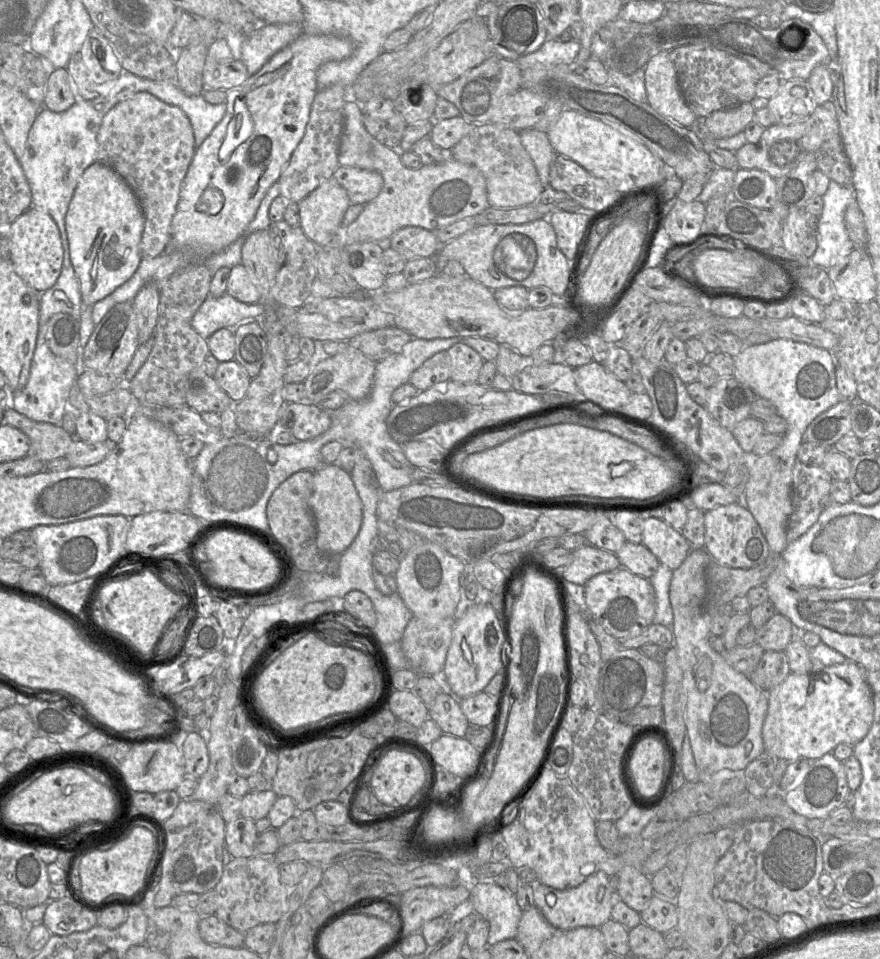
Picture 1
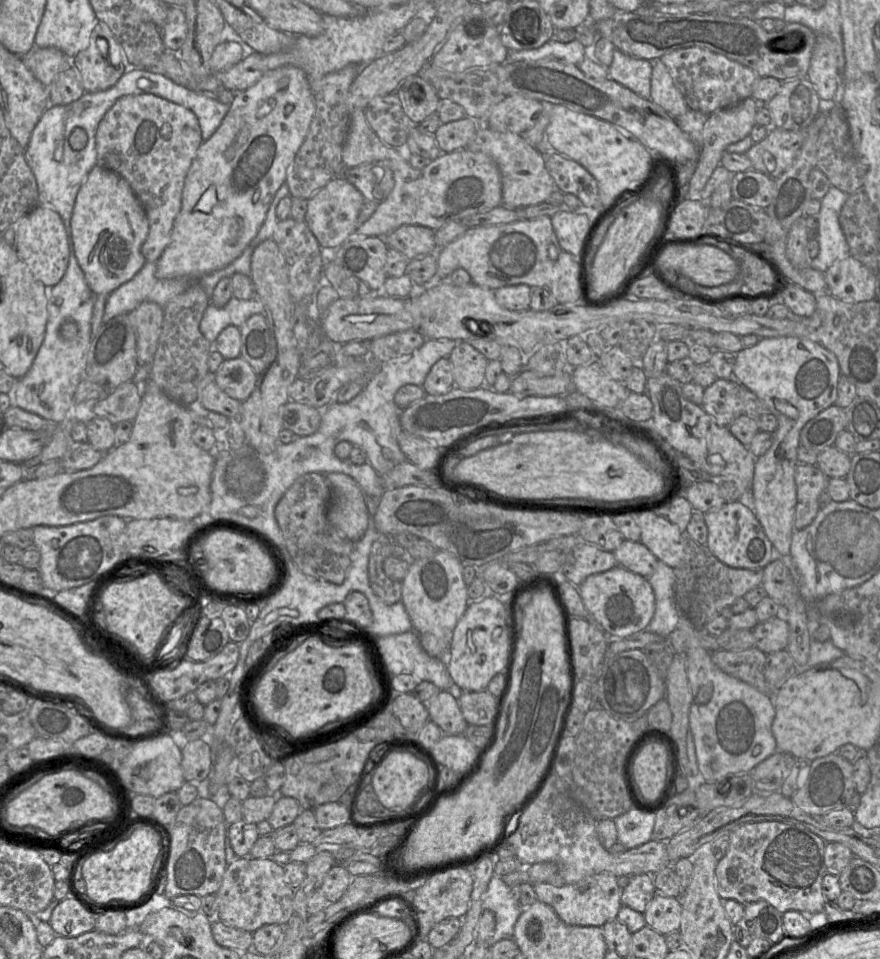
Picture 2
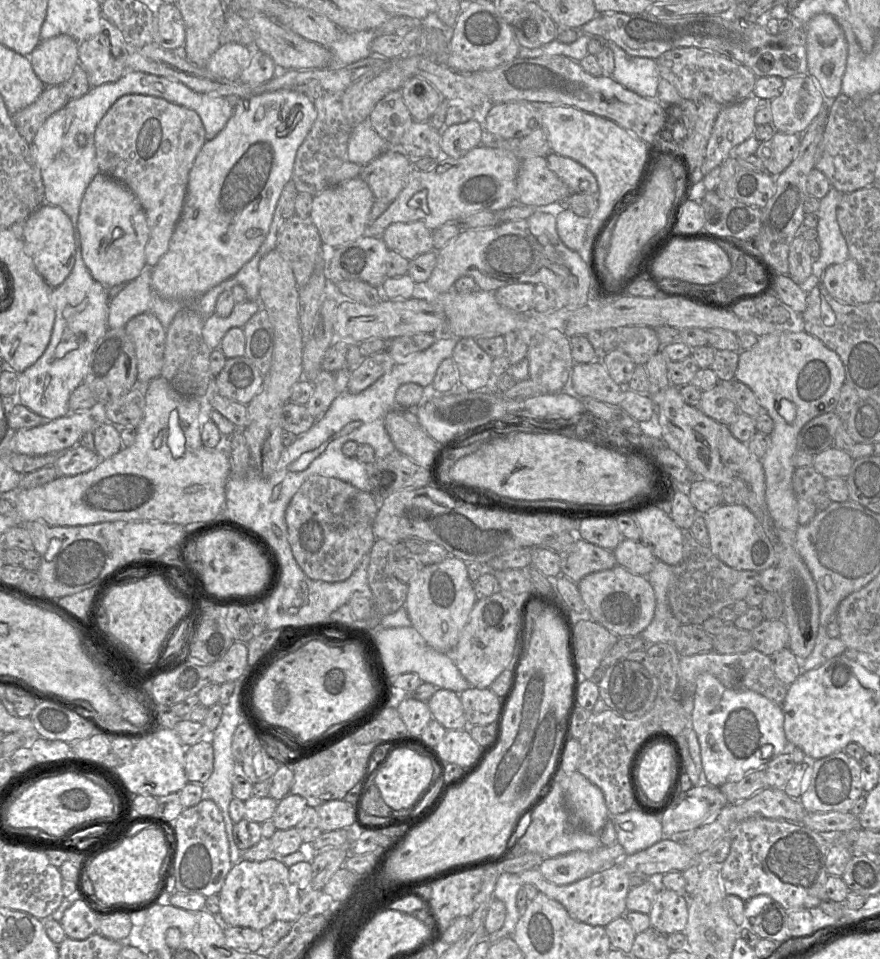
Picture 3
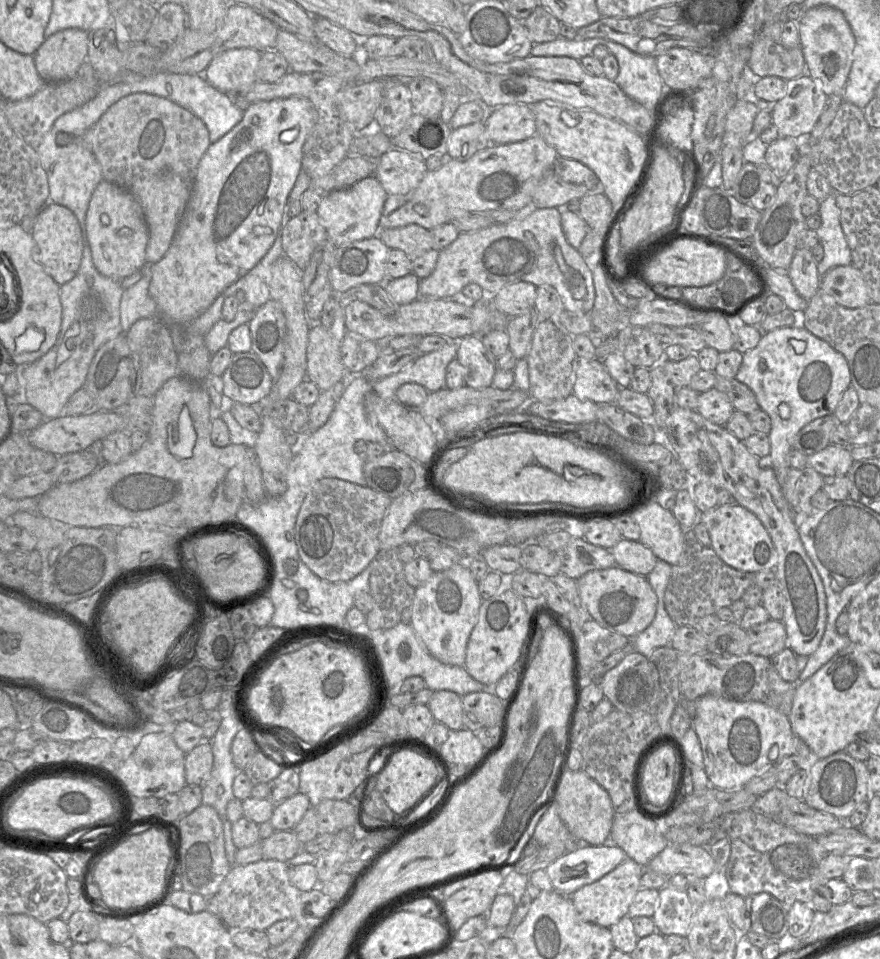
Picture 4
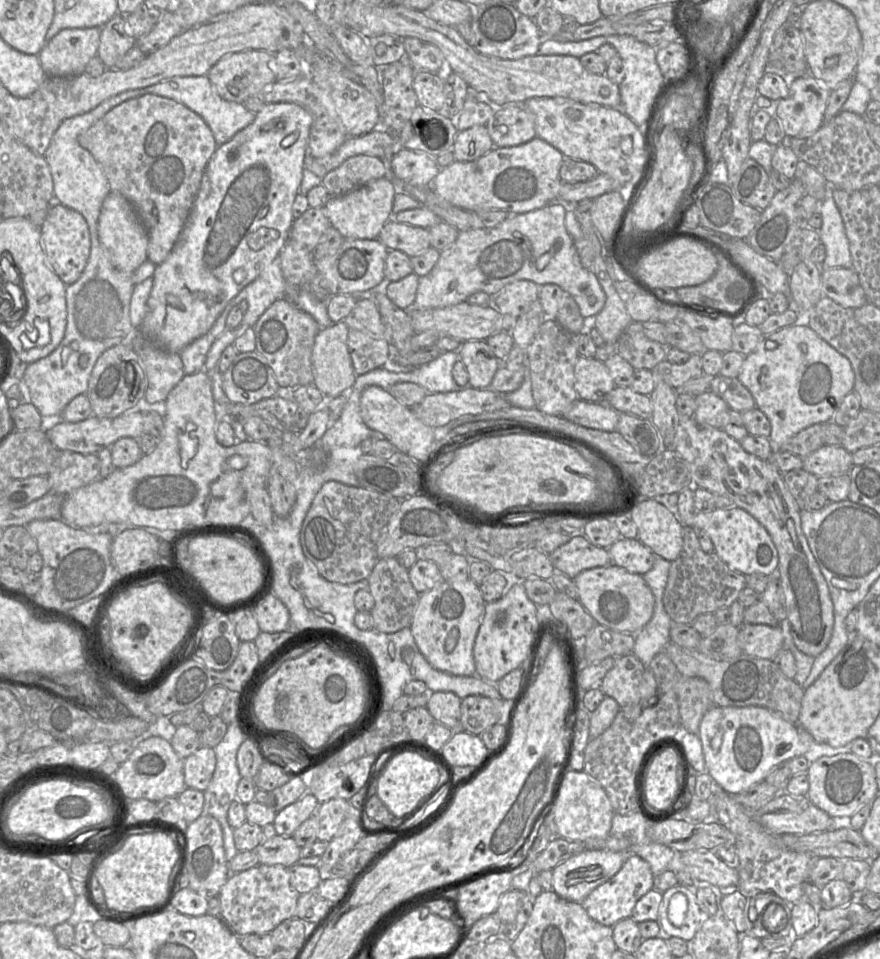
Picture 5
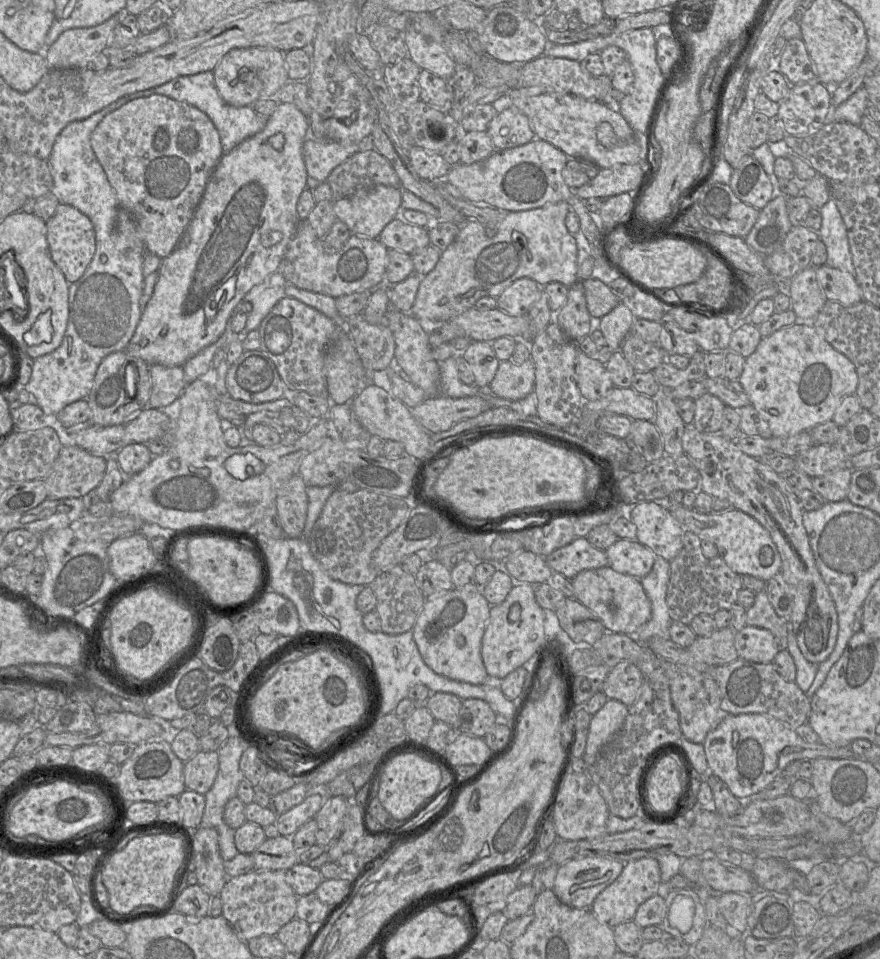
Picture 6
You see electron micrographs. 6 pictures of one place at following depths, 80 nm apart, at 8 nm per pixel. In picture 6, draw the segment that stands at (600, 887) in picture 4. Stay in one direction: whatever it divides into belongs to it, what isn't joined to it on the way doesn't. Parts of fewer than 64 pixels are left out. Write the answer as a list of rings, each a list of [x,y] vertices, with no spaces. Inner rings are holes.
[[[657,859],[631,860],[625,863],[618,878],[596,897],[590,910],[600,923],[614,928],[621,923],[633,920],[638,907],[650,897],[658,894],[661,883],[661,870]]]

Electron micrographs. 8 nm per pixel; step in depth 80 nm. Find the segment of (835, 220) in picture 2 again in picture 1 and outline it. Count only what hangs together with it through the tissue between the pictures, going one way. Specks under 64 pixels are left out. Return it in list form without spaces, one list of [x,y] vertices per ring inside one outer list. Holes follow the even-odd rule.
[[[831,180],[822,196],[823,211],[818,218],[817,248],[810,261],[813,265],[828,269],[854,250],[845,224],[847,207],[854,201],[854,191]]]

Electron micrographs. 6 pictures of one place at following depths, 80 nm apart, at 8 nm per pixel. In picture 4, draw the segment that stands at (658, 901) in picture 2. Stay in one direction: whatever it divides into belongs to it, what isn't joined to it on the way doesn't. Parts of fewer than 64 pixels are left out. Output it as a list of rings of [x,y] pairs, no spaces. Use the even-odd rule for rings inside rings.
[[[672,886],[659,890],[659,904],[652,916],[657,932],[663,936],[675,934],[686,937],[693,914],[694,905],[686,891]]]

